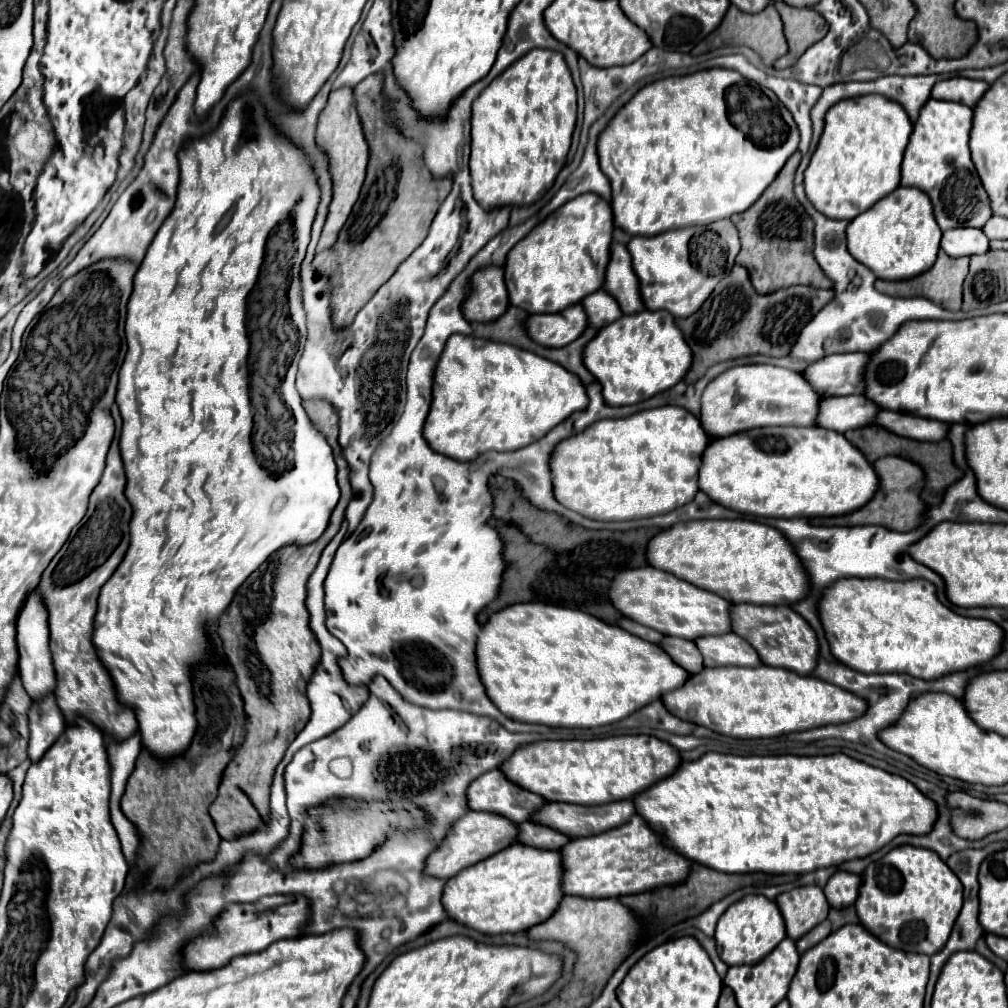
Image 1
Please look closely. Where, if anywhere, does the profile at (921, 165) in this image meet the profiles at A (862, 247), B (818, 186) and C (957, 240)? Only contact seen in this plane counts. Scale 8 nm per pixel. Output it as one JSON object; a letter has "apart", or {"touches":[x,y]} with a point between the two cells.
{"A":{"touches":[929,200]},"B":{"touches":[904,152]},"C":{"touches":[963,226]}}

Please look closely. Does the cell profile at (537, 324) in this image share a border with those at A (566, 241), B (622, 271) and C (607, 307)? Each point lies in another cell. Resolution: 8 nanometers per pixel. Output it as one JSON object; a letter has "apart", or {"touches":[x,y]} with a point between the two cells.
{"A":{"touches":[553,313]},"B":"apart","C":{"touches":[586,313]}}

